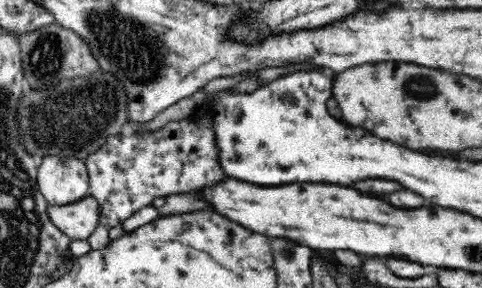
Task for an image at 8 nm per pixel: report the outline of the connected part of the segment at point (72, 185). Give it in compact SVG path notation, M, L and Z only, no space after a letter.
M43 157L38 168L36 184L51 206L77 202L89 194L90 188L86 164L73 157Z

